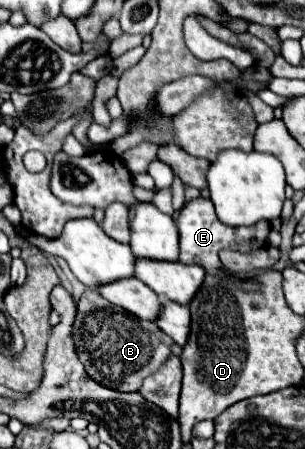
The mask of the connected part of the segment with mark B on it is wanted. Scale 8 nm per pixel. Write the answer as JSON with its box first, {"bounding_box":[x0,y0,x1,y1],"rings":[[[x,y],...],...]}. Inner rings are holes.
{"bounding_box":[74,289,172,391],"rings":[[[86,289],[78,303],[74,323],[74,343],[86,373],[104,387],[116,391],[138,391],[142,377],[154,373],[170,355],[172,339],[162,333],[152,321],[138,319],[116,305],[110,305],[96,291]]]}

